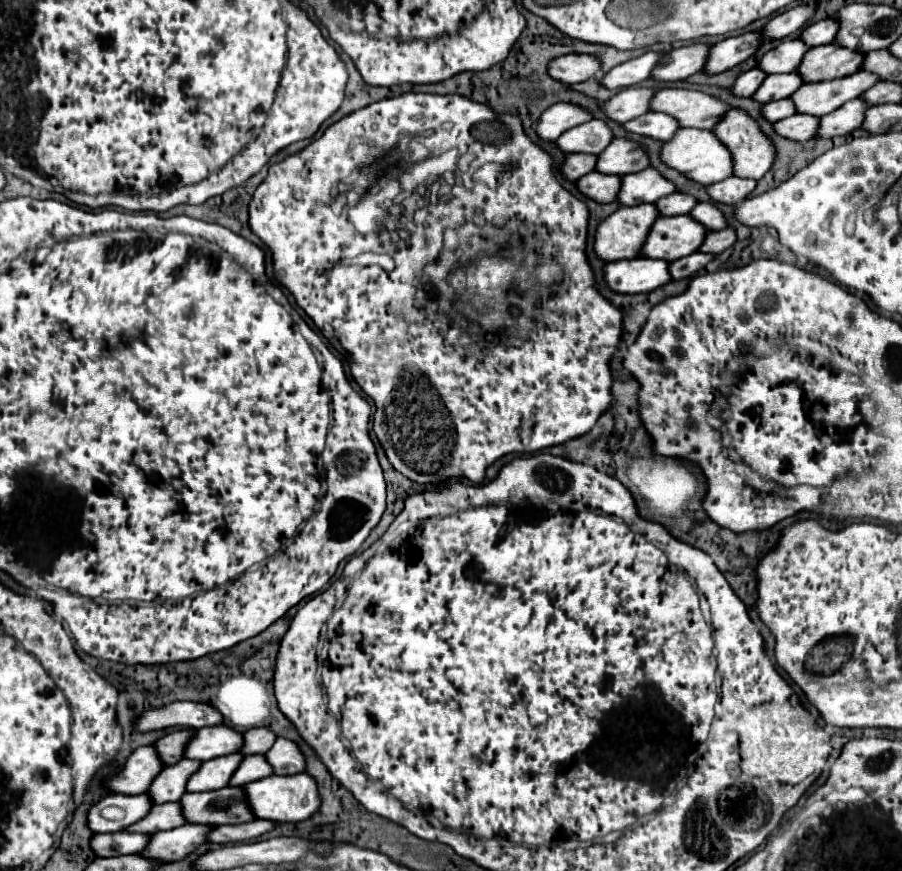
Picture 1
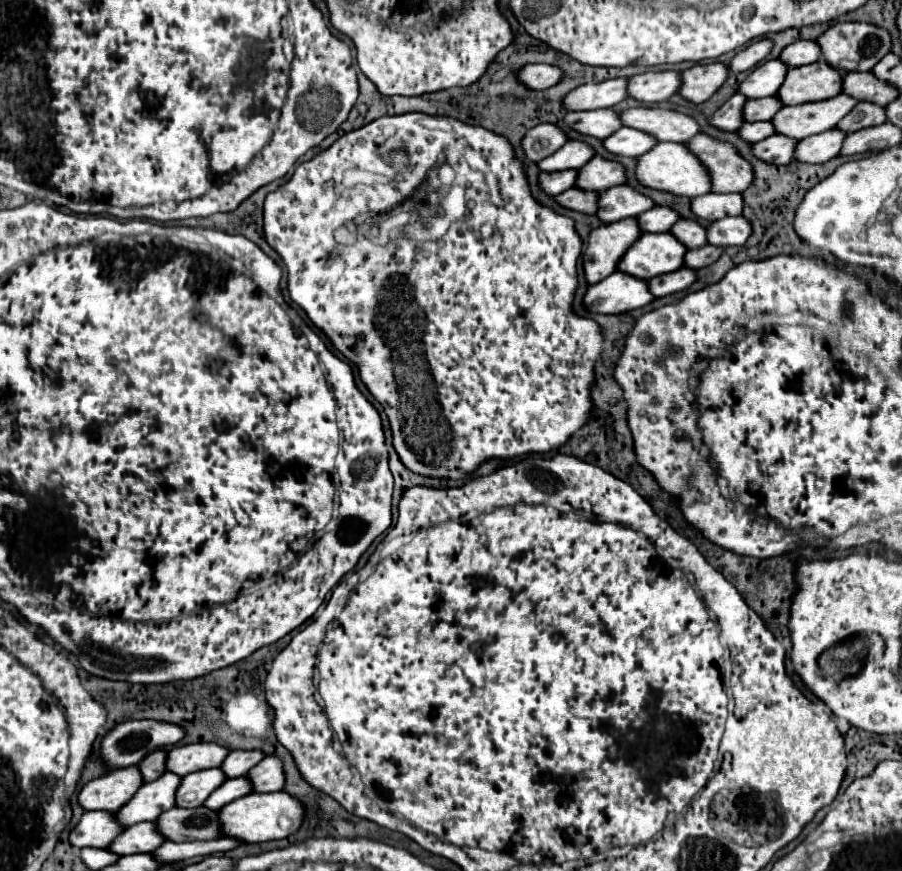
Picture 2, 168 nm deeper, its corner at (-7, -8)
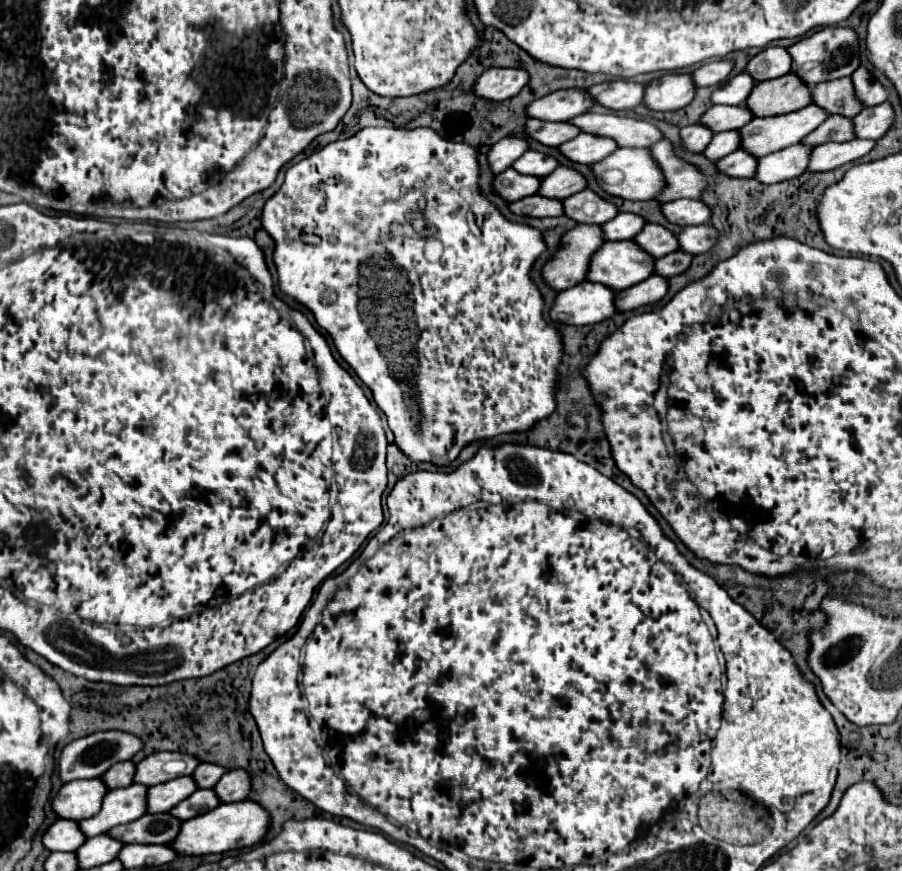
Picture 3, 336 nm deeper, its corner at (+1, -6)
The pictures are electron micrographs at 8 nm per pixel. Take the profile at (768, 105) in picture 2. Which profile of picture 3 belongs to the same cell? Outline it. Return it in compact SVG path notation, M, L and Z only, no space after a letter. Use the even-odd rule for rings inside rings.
M713 105L699 123L707 125L709 129L713 129L715 133L719 131L729 131L729 129L741 129L745 127L745 123L749 123L753 119L753 111L745 105L741 107L729 107L729 105Z

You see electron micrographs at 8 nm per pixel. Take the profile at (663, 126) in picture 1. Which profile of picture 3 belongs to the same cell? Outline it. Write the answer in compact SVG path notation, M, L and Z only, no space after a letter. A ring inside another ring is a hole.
M577 135L575 139L563 143L559 151L575 163L597 163L609 157L617 149L613 139L601 139L601 135Z

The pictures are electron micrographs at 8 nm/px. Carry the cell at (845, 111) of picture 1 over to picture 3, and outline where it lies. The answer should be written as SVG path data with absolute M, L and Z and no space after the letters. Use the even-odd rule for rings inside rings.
M797 143L793 147L785 147L785 151L777 151L773 155L765 155L765 159L759 161L755 179L761 183L779 183L785 179L793 179L807 171L809 155L813 147Z

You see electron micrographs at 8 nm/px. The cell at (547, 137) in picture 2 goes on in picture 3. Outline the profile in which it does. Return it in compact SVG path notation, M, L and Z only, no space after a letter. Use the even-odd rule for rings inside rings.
M509 135L505 139L501 139L499 143L495 143L489 151L489 165L491 171L497 175L505 169L509 169L525 151L531 149L531 141L525 137L515 137Z

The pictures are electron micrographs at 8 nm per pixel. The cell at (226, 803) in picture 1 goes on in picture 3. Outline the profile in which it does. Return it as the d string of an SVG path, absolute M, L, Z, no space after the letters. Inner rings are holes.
M147 813L141 819L133 823L125 823L125 827L113 827L109 831L111 837L121 839L125 843L143 843L143 845L157 845L157 843L171 843L177 839L177 833L181 831L181 819L169 815L169 813Z

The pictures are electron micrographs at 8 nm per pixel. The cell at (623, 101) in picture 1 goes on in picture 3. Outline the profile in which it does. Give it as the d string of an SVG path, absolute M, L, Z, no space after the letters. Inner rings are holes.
M529 119L525 125L525 135L543 145L559 147L561 143L567 143L569 139L577 137L577 127L573 127L569 121L547 123L543 119Z

